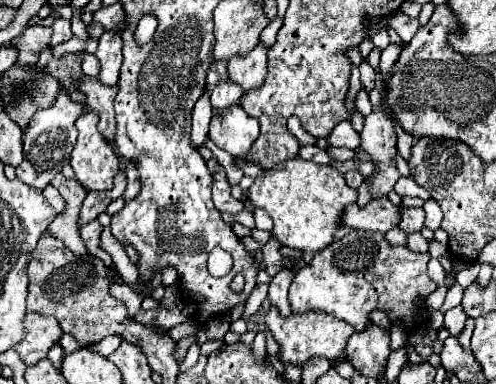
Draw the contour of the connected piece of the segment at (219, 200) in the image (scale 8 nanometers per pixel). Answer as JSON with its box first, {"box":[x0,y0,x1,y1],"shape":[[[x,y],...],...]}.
{"box":[213,165,243,215],"shape":[[[221,165],[213,173],[213,203],[221,213],[237,215],[239,211],[243,211],[243,203],[231,195],[231,185],[227,183],[227,175]]]}

